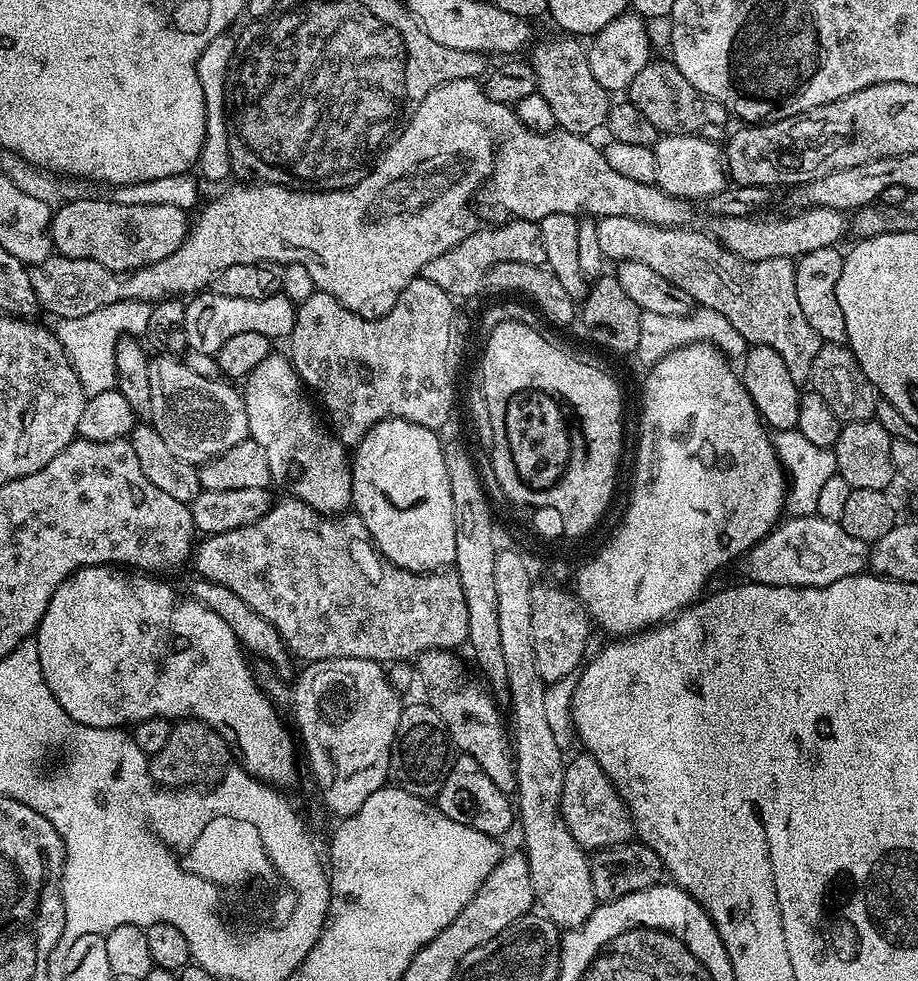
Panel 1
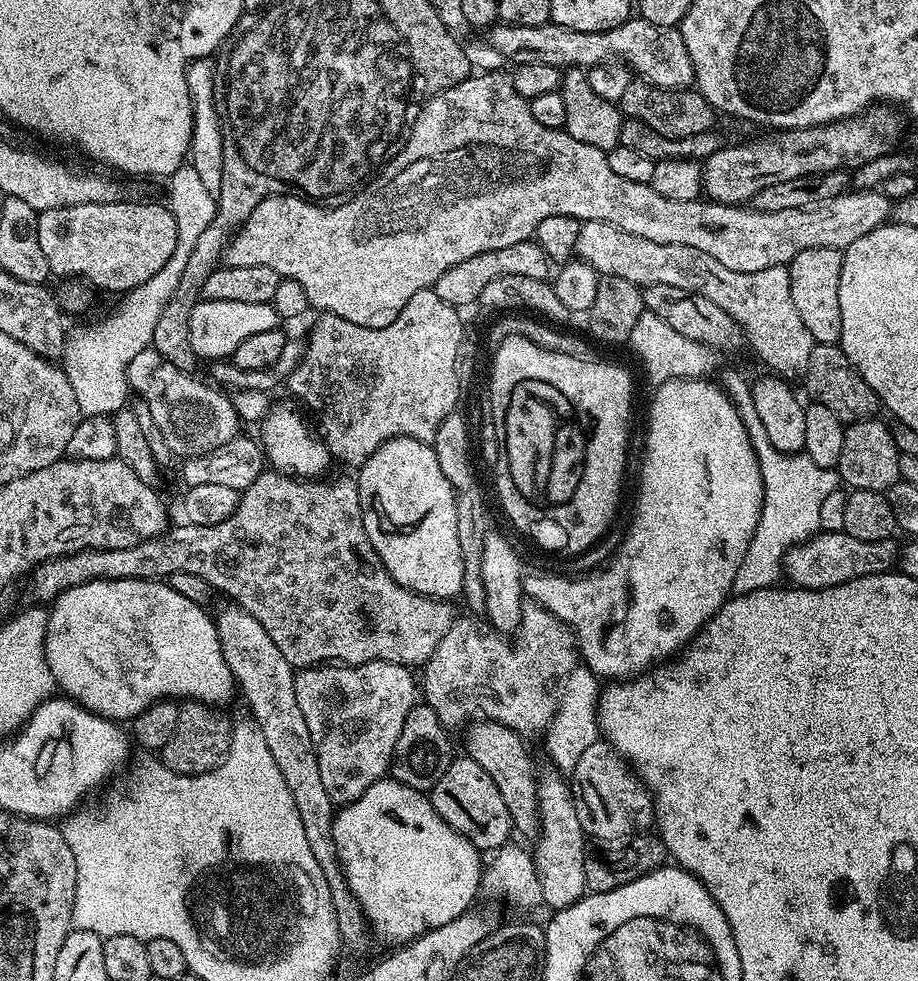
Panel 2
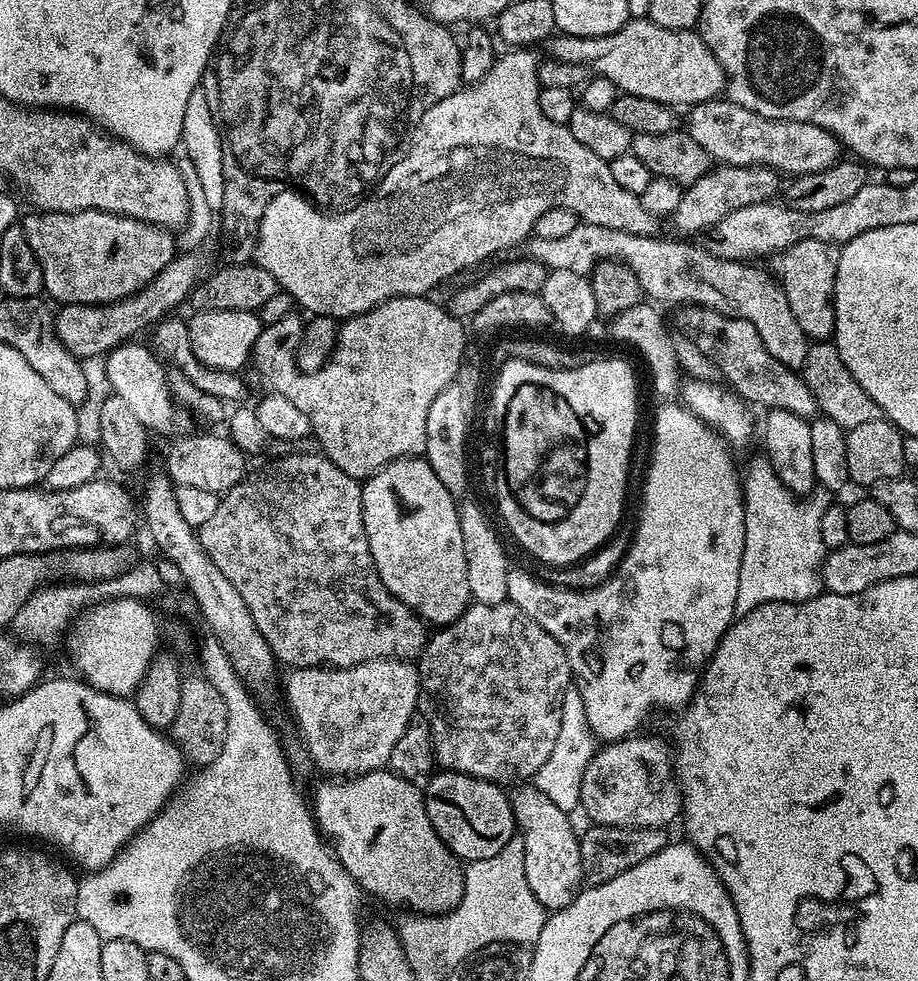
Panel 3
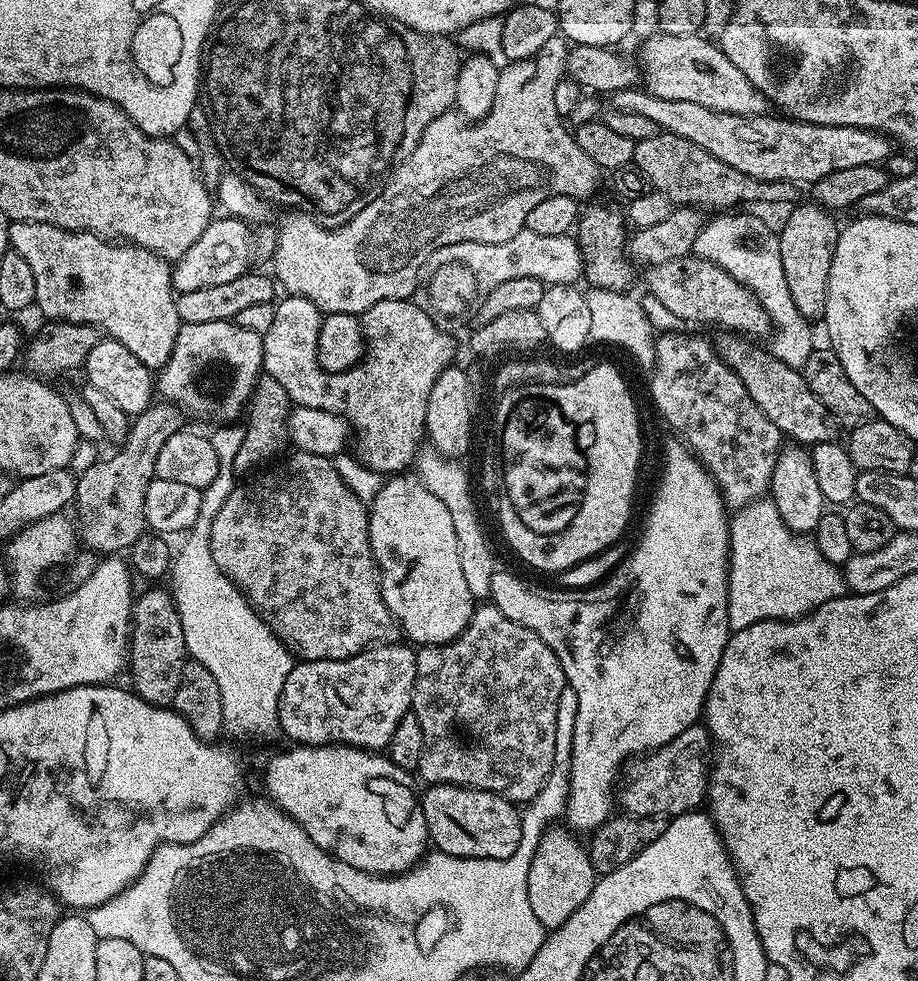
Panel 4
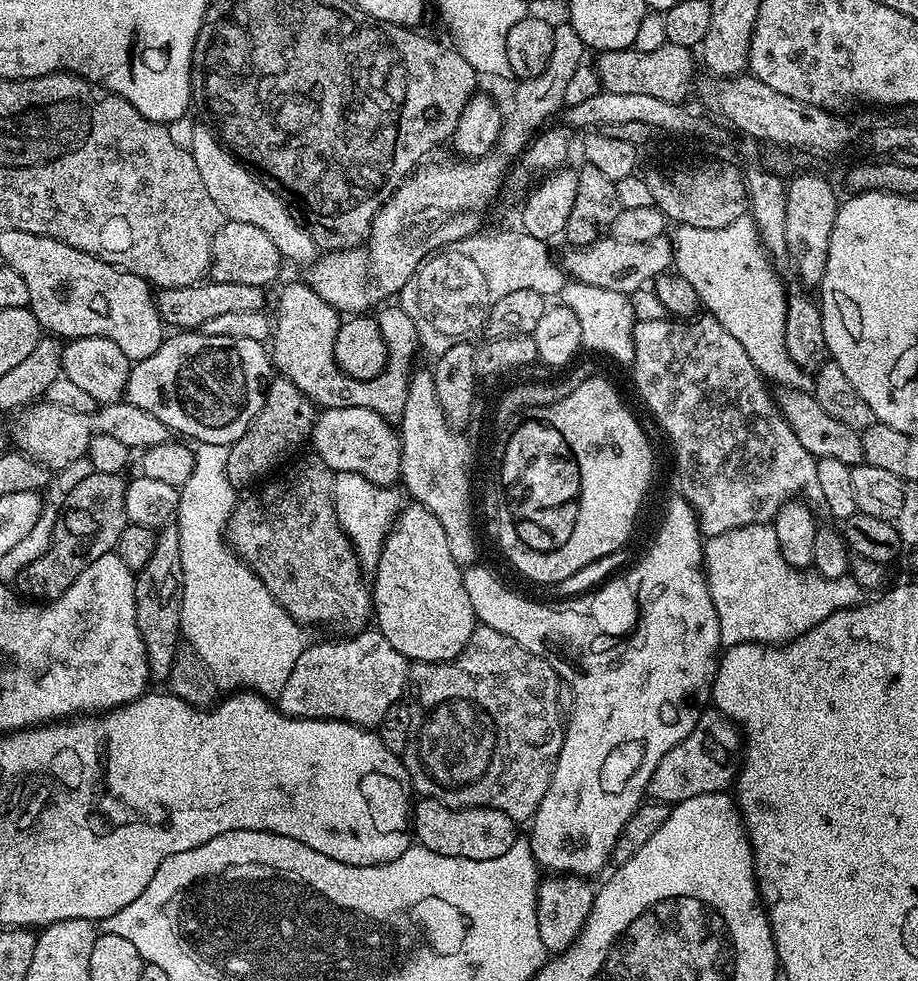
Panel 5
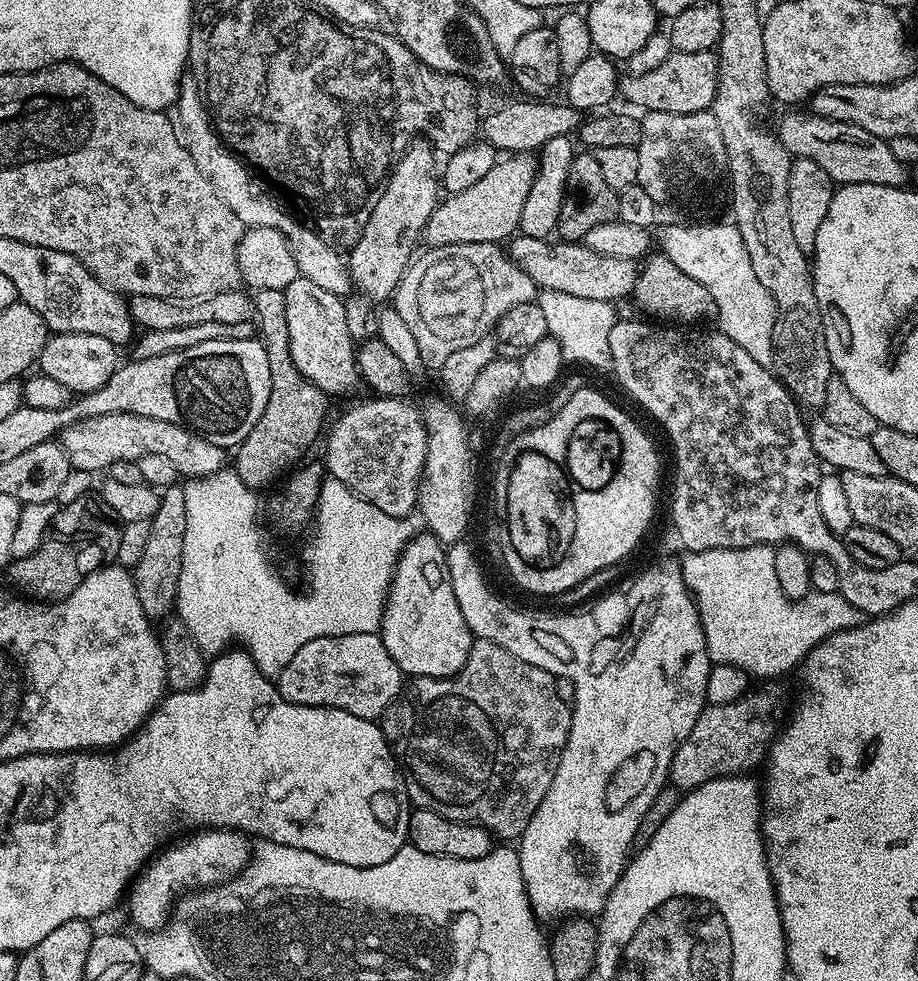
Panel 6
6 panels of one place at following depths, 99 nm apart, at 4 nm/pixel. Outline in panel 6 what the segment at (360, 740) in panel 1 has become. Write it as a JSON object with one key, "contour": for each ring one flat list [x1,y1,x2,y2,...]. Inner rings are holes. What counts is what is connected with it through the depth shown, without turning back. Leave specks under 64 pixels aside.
{"contour":[[377,633,323,636,306,642,286,662,278,677,278,687,286,702,337,708,358,714,358,718,379,721,382,710,401,695,402,673]]}

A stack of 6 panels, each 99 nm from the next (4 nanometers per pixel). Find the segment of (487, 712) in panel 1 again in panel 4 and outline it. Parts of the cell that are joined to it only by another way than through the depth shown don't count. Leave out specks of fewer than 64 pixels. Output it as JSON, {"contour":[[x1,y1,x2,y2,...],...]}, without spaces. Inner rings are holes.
{"contour":[[548,826,542,834,538,848,534,850,528,875,530,910,534,910,534,918,538,918,545,930,562,926,562,922,566,922,566,918,570,918,570,914,574,914,574,910,578,910,578,906,590,898,598,879,587,847,583,843,580,845,567,827,556,827,560,826]]}

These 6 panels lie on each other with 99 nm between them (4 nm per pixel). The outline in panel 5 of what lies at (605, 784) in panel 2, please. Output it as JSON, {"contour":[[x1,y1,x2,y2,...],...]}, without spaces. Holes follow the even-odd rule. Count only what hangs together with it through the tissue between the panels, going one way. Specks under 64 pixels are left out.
{"contour":[[705,710,700,713,700,720,658,762,658,770,648,783,647,795,653,801,666,805,681,804,686,798,698,798,698,794,714,794,733,787,738,771,738,757,742,752,742,733,736,723,727,720,723,714,715,710]]}

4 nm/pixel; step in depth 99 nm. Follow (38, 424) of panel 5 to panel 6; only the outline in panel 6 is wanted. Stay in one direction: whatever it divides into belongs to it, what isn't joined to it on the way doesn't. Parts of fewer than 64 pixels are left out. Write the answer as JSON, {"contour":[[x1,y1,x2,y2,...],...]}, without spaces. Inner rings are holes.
{"contour":[[102,414,94,418,80,420,65,428,58,436,58,443,66,450,72,467,75,470,86,470,93,474,103,473,111,464,123,464,141,460,146,454,159,454,170,458,174,470,181,477,195,478,209,476,225,467,225,449,214,446,214,442,206,442,198,434,186,430,182,426,174,426,174,422,161,422,158,418,142,418,134,414]]}

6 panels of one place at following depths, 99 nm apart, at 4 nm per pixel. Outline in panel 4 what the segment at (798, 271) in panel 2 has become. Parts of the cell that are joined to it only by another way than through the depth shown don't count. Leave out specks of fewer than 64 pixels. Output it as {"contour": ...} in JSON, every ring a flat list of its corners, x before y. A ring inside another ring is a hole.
{"contour":[[815,202,807,203,795,205,797,208,789,214,784,229,778,232,778,239,782,254,782,271,786,274,786,286,790,286,790,298,794,298,798,314,802,314,809,322,816,322,823,317,826,310,830,262,834,262,840,228,838,223,836,224,837,217,827,208,821,208]]}

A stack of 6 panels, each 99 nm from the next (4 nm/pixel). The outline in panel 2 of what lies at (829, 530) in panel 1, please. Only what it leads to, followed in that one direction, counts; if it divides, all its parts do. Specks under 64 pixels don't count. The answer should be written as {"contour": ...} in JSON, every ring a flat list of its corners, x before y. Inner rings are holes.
{"contour":[[822,532,790,549,784,556,785,577,789,576,791,583,798,588,829,588,838,586,842,582,850,582,854,578,866,578,870,574,882,574,893,571,898,560,898,544,895,539,883,540,882,542,858,542,858,538,850,538,850,534,843,532]]}

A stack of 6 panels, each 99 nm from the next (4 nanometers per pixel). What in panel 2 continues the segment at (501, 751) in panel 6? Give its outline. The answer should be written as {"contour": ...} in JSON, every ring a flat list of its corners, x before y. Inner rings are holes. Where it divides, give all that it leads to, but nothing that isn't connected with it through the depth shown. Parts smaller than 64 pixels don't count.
{"contour":[[525,599,514,639,513,644,507,644,487,623,453,619,446,638,422,666,423,703,438,714,445,730,493,720,521,738,539,737,548,731,566,678,578,663,576,639,550,610,530,599]]}

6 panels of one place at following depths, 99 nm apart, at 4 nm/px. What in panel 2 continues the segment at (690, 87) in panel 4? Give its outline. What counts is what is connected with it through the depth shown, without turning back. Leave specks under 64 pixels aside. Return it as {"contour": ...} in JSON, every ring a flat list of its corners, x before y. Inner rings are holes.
{"contour":[[629,18,605,32,570,30,570,26,547,23,542,26,510,26,493,23,488,32,492,48,505,56,512,66,518,64,542,63,561,70,569,68,590,69,600,64,619,62,632,69,639,79,659,88,684,90,695,81,694,66,690,54,686,54,686,42,682,42,679,28,654,26,639,18]]}

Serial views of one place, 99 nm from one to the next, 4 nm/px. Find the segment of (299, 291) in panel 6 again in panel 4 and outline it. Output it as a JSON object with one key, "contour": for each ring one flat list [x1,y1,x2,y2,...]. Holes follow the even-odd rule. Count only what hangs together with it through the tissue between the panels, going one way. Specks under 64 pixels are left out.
{"contour":[[285,295,276,304,274,322,264,337,264,367,263,371,274,378,286,390,289,401,294,405,297,400,304,400,304,407,312,404,320,392,324,392,324,384,308,384,308,380,316,380,316,376,324,376,326,370,318,362,318,338,322,313,314,302,301,296],[284,299,284,301,282,301],[312,388,312,392,308,392]]}

